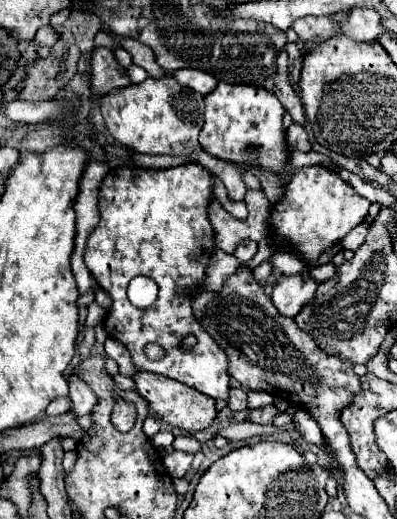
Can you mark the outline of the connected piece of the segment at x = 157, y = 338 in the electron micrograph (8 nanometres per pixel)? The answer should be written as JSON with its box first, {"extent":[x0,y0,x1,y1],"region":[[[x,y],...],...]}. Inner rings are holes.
{"extent":[84,164,230,400],"region":[[[182,164],[176,168],[166,168],[166,170],[142,170],[142,168],[126,168],[118,166],[112,174],[106,174],[100,186],[100,222],[98,228],[92,230],[88,236],[86,248],[84,248],[84,262],[94,280],[102,290],[106,290],[112,298],[114,304],[106,316],[106,332],[120,340],[136,366],[136,370],[146,370],[154,374],[162,374],[166,378],[178,380],[210,398],[222,398],[228,400],[228,390],[230,390],[230,376],[228,376],[228,358],[226,354],[218,348],[218,344],[202,330],[198,320],[192,314],[192,294],[196,286],[202,282],[210,254],[214,250],[214,232],[208,222],[208,202],[212,200],[212,174],[206,170],[202,164]],[[136,276],[148,276],[158,284],[158,298],[156,298],[156,310],[144,310],[136,308],[128,296],[126,288],[128,282]],[[194,334],[198,338],[196,346],[192,350],[182,348],[182,340],[186,336]],[[148,342],[156,342],[164,348],[164,358],[162,360],[150,360],[144,354],[144,346]]]}

